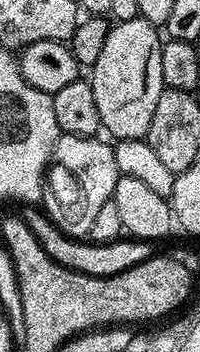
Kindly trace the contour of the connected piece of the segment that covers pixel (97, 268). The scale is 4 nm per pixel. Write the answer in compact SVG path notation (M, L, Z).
M26 205L21 210L20 218L24 221L24 225L28 225L28 229L32 229L44 253L48 253L48 257L52 257L52 261L56 261L62 267L78 271L82 275L95 275L104 279L116 273L124 273L124 269L132 269L132 265L140 265L156 251L155 244L149 239L119 237L110 242L93 242L82 237L66 235L51 221L50 216L39 210L37 206Z

